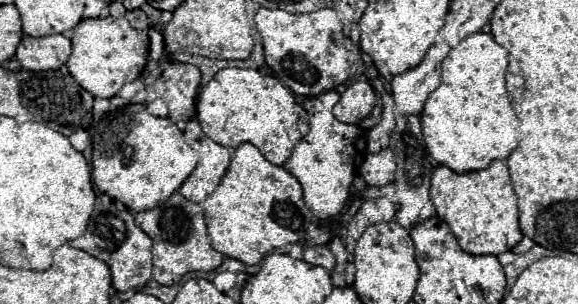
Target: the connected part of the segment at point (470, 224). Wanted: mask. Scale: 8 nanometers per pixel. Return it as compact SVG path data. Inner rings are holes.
M493 161L483 171L455 173L447 165L439 165L431 177L429 199L437 215L449 225L463 251L471 255L501 255L515 247L521 239L517 217L517 197L505 161Z

